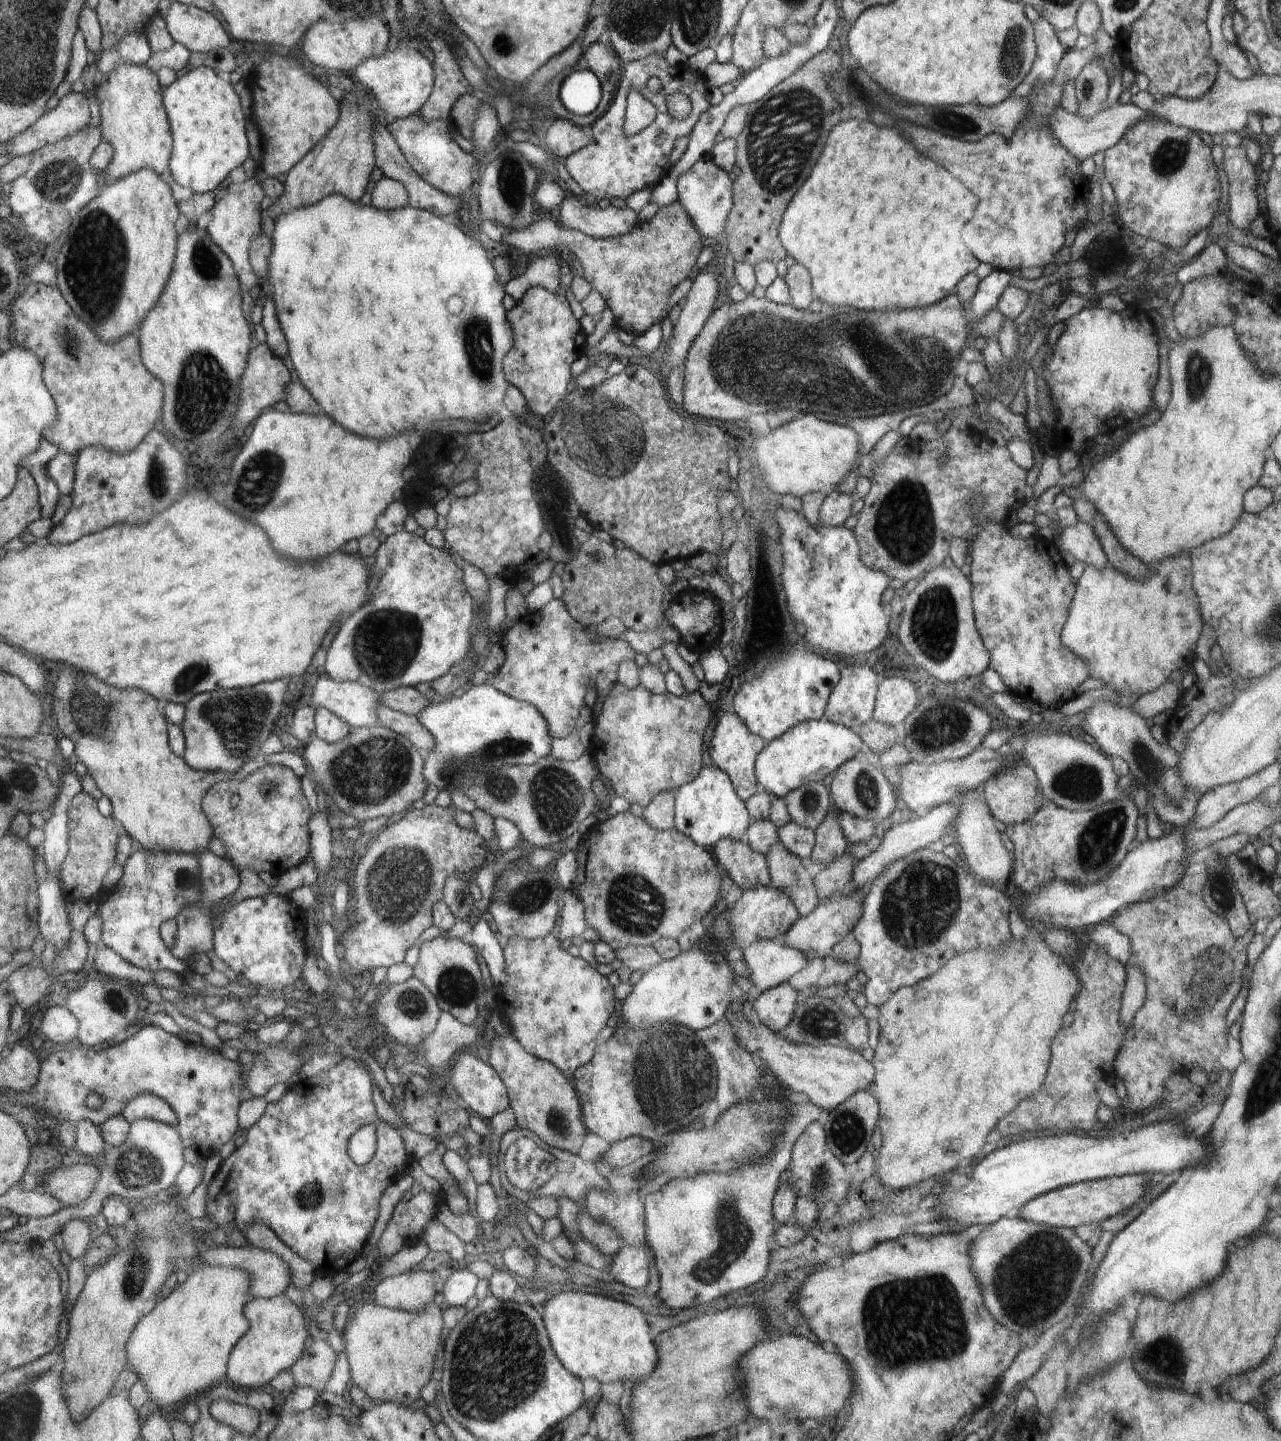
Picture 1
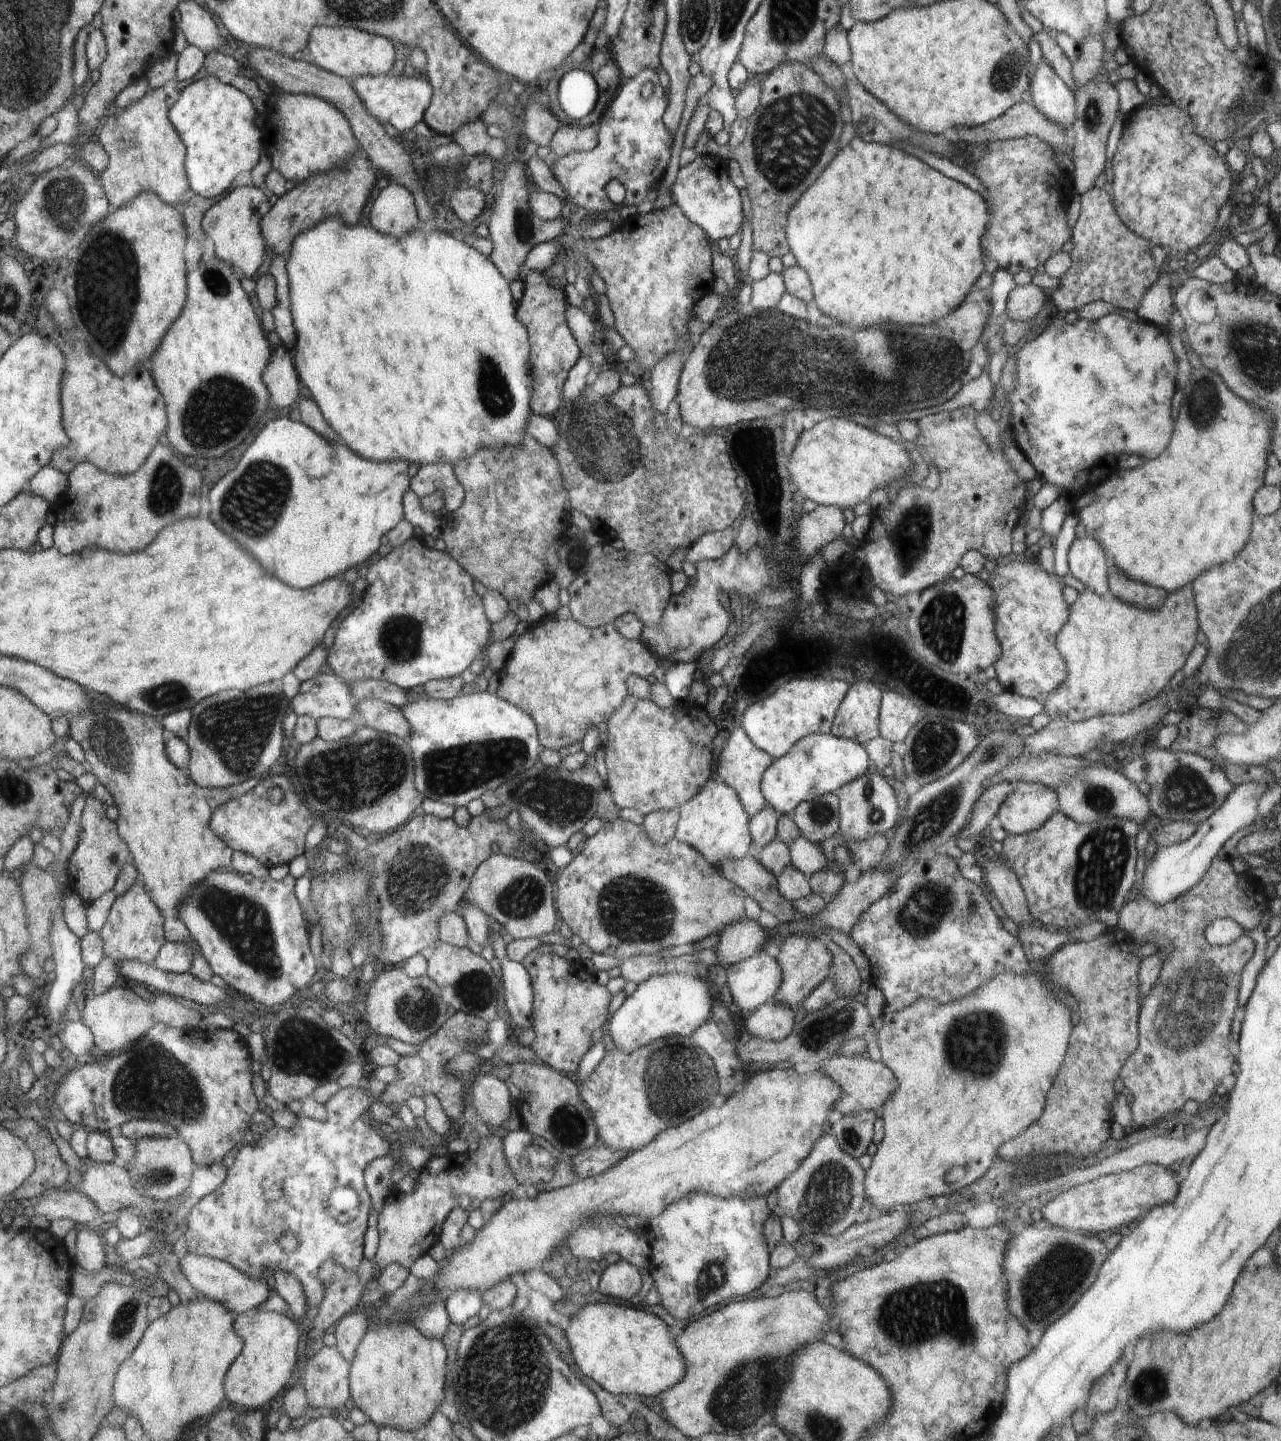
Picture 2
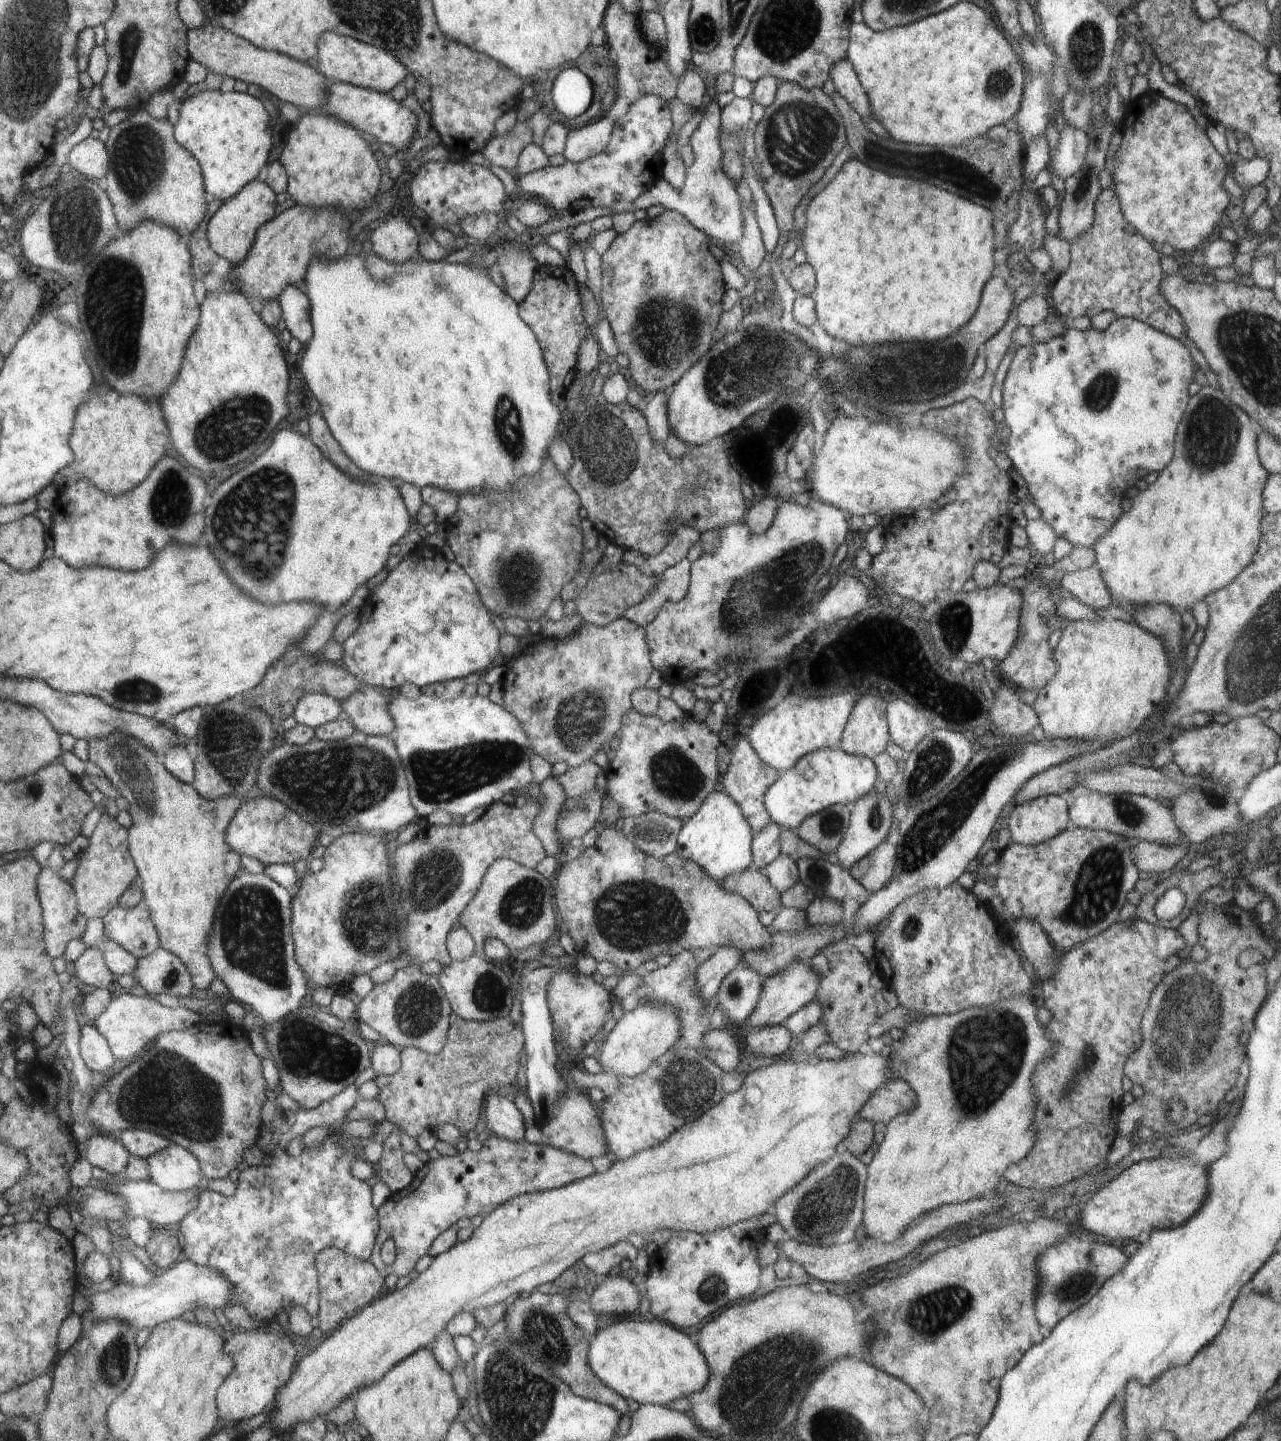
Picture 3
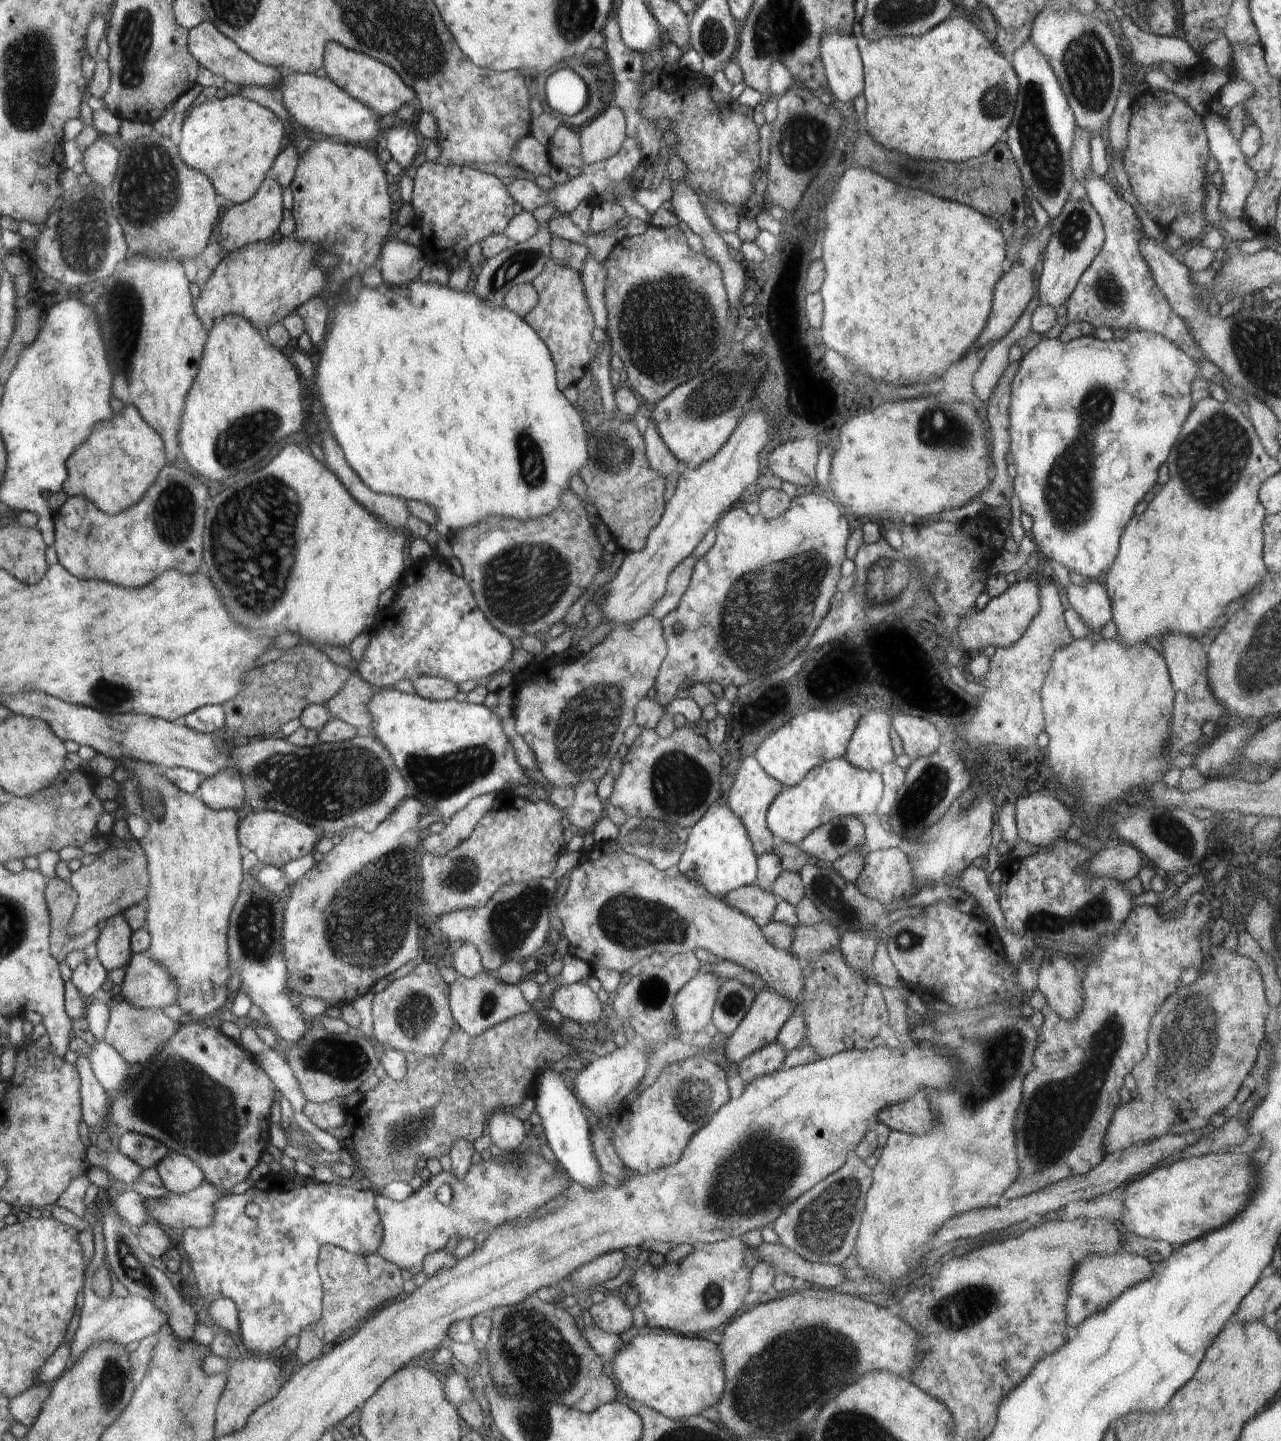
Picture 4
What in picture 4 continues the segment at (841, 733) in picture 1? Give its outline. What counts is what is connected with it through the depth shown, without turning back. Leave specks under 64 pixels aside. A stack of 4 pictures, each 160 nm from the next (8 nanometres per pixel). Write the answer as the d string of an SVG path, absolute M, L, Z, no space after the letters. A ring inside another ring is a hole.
M845 757L828 760L822 762L820 767L816 767L813 771L808 772L805 779L799 784L784 788L783 792L775 799L771 805L772 812L767 813L767 826L772 828L775 841L788 842L789 844L800 845L816 828L823 827L828 820L842 818L842 816L861 817L876 811L876 806L882 800L884 785L880 772L876 770L865 770L856 768L854 764L850 764Z

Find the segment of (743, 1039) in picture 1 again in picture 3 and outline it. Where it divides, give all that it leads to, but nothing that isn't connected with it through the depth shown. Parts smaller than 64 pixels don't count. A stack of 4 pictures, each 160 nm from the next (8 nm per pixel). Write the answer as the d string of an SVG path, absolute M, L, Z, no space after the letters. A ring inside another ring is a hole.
M899 1077L892 1078L882 1088L876 1088L860 1113L860 1119L870 1120L873 1124L888 1123L894 1116L910 1112L916 1106L916 1094L906 1080Z

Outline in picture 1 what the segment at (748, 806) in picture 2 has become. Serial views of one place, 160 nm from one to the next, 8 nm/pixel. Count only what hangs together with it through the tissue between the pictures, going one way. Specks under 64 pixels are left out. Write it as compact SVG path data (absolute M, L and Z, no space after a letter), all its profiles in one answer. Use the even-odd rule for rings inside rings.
M726 712L714 729L709 748L712 762L728 776L732 776L732 780L736 780L736 788L740 788L740 796L744 796L744 800L754 796L759 788L758 777L755 775L755 760L766 744L767 742L753 733L736 713Z

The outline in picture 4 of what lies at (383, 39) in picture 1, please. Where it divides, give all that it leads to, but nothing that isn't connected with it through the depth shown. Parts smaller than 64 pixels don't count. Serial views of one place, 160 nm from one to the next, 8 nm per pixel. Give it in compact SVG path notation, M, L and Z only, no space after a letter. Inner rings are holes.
M328 44L328 56L324 64L327 78L335 82L342 90L346 90L356 100L363 101L364 104L370 105L377 114L379 120L394 114L404 104L409 104L414 100L415 90L410 88L410 85L391 68L390 65L384 64L383 61L376 60L372 56L366 54L358 54L358 52L350 52L340 44Z

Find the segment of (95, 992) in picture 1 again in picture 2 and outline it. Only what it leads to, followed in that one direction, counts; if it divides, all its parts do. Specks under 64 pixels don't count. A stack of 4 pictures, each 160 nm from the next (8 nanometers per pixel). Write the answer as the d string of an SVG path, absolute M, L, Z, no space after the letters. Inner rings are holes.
M128 987L110 988L104 994L89 994L86 998L80 1021L94 1034L95 1046L104 1051L104 1054L126 1052L126 1048L130 1049L130 1046L134 1044L134 1040L142 1038L142 1034L147 1034L157 1023L194 1030L199 1027L201 1021L204 1021L200 1012L186 1008L172 995L155 993L154 1000L144 1000L142 1004L142 998L136 996L132 990L128 990Z

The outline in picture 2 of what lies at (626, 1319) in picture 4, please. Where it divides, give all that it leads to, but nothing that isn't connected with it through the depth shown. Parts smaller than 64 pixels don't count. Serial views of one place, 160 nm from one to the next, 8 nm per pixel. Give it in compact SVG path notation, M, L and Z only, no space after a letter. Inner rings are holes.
M620 1258L604 1270L597 1290L602 1295L628 1300L638 1293L644 1281L636 1266Z

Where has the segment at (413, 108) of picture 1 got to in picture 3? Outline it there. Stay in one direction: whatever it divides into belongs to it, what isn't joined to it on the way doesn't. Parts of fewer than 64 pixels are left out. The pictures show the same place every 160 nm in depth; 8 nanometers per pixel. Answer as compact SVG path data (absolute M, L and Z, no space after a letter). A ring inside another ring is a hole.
M336 80L328 82L328 94L330 94L330 100L324 106L324 112L336 116L336 120L352 126L366 137L376 139L380 144L396 146L399 154L406 152L414 132L417 132L416 116L406 106L403 106L402 102L398 102L378 90Z

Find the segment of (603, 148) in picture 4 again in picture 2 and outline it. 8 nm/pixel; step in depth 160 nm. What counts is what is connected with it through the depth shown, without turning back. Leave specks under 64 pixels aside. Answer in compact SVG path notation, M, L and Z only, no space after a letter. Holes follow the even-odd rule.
M598 121L584 128L562 124L550 140L550 150L559 157L592 151L599 144L599 129Z

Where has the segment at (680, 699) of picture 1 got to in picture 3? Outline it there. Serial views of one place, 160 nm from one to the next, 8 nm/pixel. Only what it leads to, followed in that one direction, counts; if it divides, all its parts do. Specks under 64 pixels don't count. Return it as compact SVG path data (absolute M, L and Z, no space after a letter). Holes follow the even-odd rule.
M637 711L624 716L616 755L604 774L607 794L620 806L622 817L662 812L684 822L703 807L718 782L716 736L692 716L691 711L684 711L682 720L670 722Z

